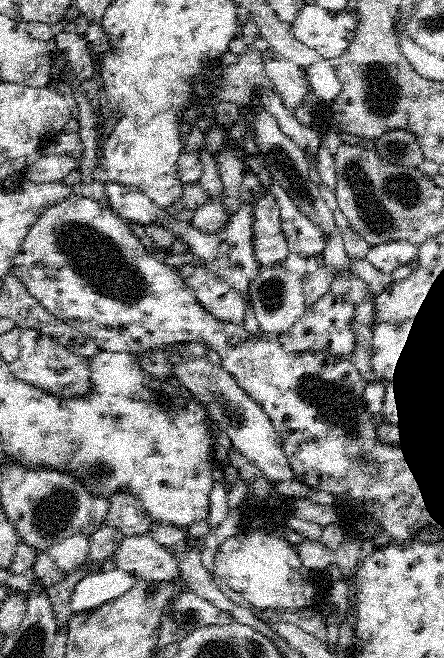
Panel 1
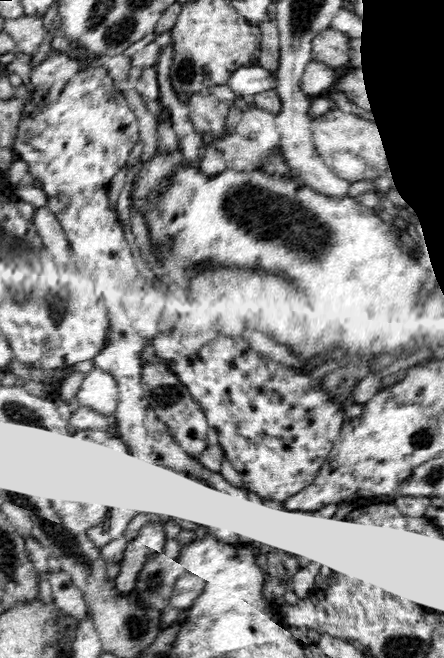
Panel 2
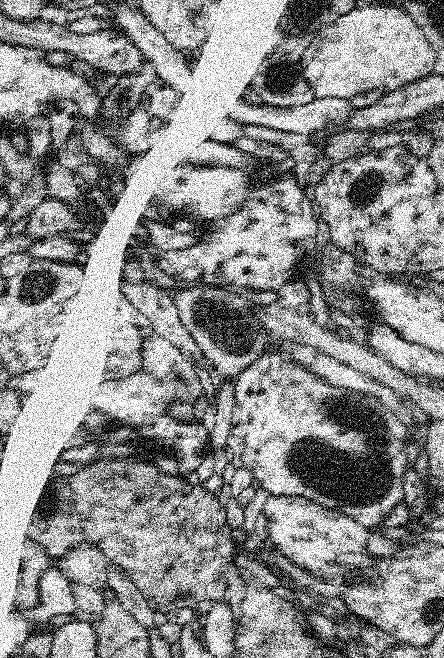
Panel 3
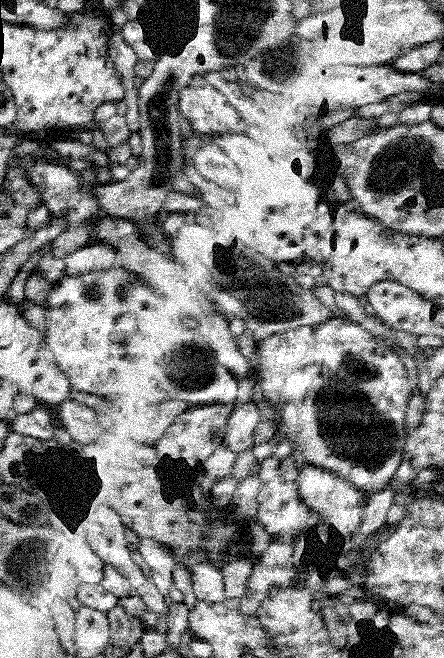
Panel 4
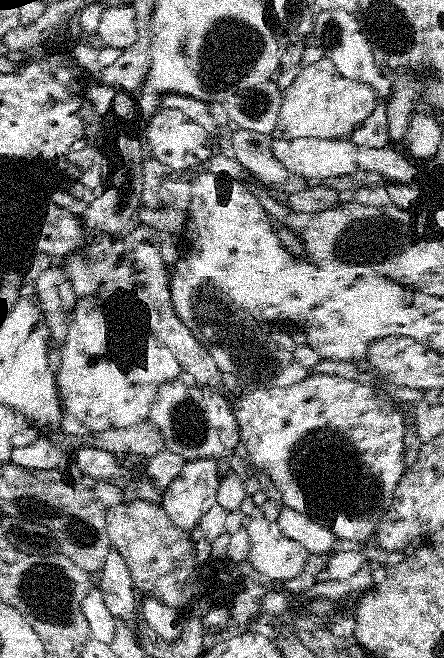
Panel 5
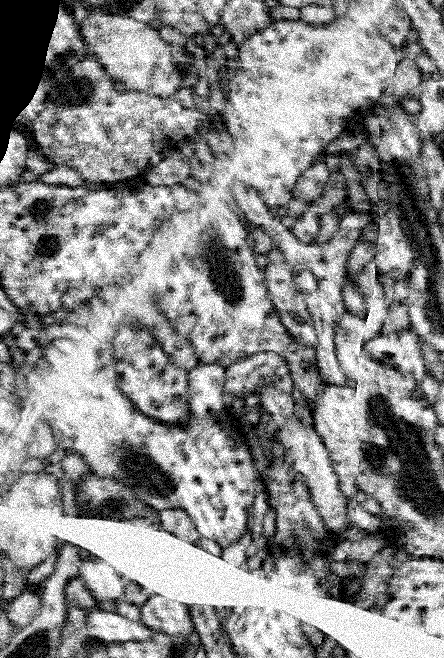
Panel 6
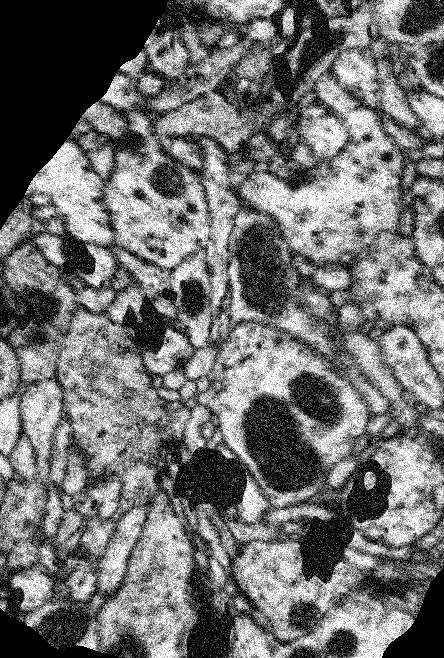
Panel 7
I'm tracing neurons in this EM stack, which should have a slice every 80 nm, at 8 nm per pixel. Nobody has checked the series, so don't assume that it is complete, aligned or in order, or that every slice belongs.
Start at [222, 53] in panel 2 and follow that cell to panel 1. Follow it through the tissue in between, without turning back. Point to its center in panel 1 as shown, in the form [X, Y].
[120, 634]

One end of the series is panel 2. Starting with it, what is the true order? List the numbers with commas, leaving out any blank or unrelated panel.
2, 6, 1, 5, 4, 7, 3

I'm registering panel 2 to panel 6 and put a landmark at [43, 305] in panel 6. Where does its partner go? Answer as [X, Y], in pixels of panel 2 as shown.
[424, 373]

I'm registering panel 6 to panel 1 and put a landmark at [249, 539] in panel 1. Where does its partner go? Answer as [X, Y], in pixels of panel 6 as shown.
[271, 576]

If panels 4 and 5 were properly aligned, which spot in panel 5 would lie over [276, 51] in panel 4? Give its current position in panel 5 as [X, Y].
[258, 91]

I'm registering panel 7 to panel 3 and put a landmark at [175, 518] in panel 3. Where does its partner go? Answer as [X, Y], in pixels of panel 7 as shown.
[128, 403]

